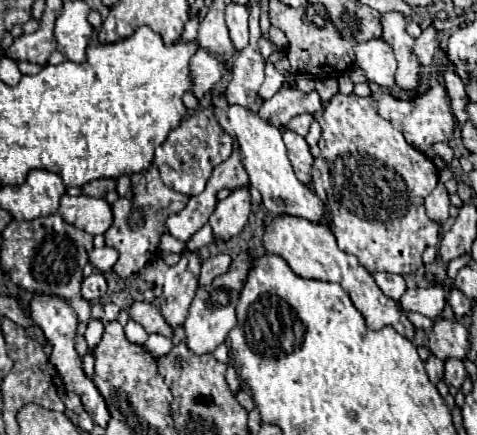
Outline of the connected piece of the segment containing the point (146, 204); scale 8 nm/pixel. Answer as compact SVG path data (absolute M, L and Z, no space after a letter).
M154 164L146 172L132 174L130 184L132 184L132 196L128 196L128 198L120 196L112 204L114 224L104 234L106 246L112 246L120 254L120 258L114 266L114 272L120 278L128 278L132 274L138 274L152 258L158 256L160 238L162 238L162 234L168 232L166 218L170 214L180 212L188 202L188 196L174 192L172 188L166 188L166 184L160 178L160 172Z

